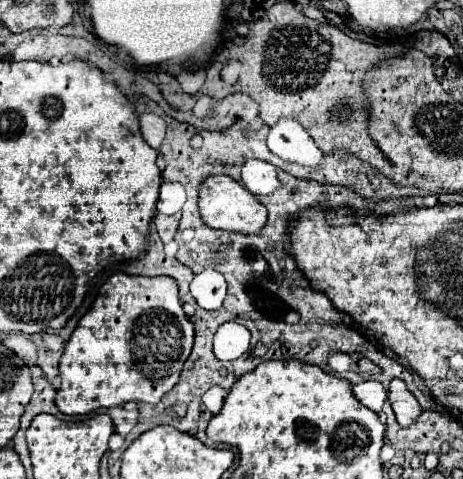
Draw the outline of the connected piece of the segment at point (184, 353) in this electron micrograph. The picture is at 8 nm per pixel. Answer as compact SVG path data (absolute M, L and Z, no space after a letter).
M125 273L111 275L99 289L93 307L79 321L65 345L59 363L59 389L55 405L65 415L87 415L101 407L121 407L129 401L159 403L179 379L183 363L193 349L193 323L183 313L177 283L171 277L133 277Z

